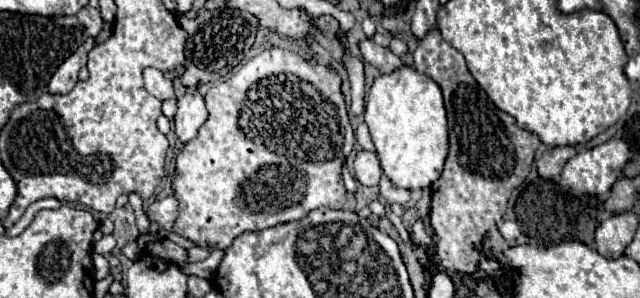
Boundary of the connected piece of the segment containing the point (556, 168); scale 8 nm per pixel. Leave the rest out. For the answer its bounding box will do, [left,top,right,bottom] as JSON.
[537,145,575,181]

